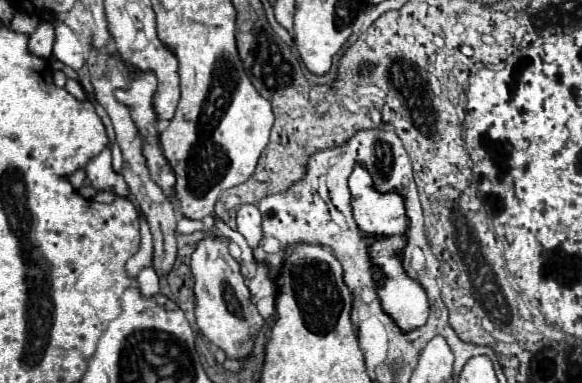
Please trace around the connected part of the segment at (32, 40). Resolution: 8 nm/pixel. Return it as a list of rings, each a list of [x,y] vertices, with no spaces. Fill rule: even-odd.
[[[42,21],[38,25],[38,29],[28,37],[28,51],[36,57],[42,59],[50,59],[52,55],[52,45],[54,45],[56,33],[54,33],[54,25],[48,21]]]

